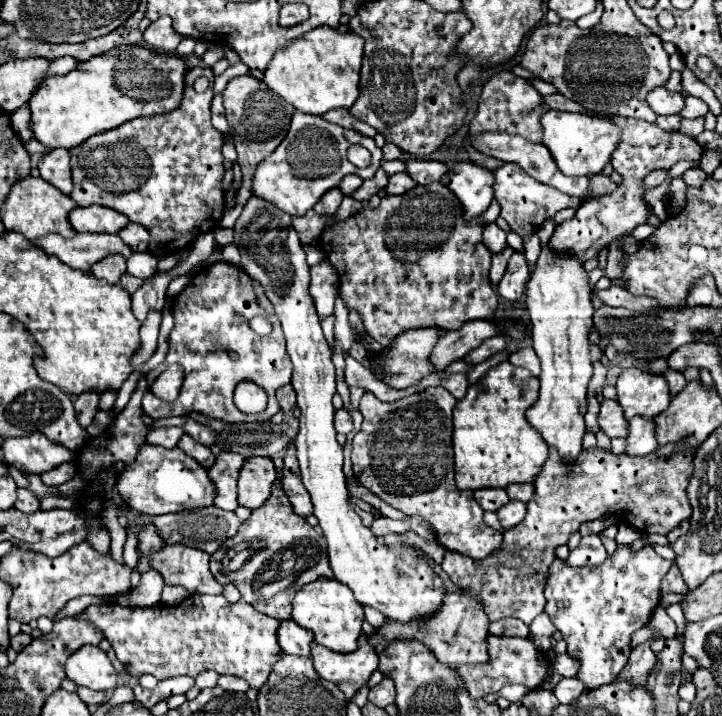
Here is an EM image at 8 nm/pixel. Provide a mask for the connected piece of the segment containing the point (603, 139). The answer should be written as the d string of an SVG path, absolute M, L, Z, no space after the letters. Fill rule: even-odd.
M550 110L540 118L540 124L544 130L542 144L550 150L560 172L564 172L566 176L588 176L602 172L620 140L620 128L606 118L590 118L584 114Z

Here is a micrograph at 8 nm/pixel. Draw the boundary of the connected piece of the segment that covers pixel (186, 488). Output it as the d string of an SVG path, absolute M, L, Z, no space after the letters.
M142 444L136 454L136 460L120 472L116 480L116 490L120 492L124 504L130 510L150 516L204 508L214 502L214 486L208 478L206 468L200 468L200 464L180 452L180 448L166 450L150 444Z

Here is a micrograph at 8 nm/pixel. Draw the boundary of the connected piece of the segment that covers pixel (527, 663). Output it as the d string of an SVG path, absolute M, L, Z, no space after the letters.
M488 636L488 654L490 662L472 666L472 664L462 664L458 666L458 672L462 680L466 682L466 688L472 698L484 698L486 694L498 694L502 686L506 684L524 684L528 688L540 686L550 670L548 658L534 646L530 638L496 638Z

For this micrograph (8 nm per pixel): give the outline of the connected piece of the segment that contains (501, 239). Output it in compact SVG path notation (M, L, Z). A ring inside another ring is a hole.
M494 222L492 224L488 224L486 228L484 228L484 244L486 244L486 248L490 250L490 252L502 252L508 244L506 244L506 232L504 230L500 230Z

